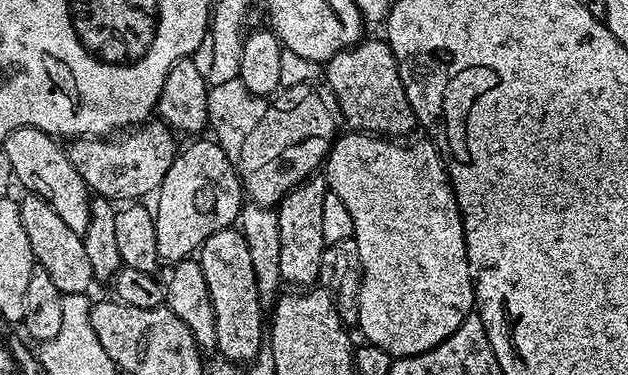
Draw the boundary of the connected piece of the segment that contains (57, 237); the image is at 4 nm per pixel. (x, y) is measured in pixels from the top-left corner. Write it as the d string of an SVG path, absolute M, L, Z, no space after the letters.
M27 192L19 202L21 228L25 228L25 236L29 236L29 248L33 252L38 266L45 268L57 284L57 288L65 294L87 294L91 282L96 281L93 267L89 264L89 255L85 253L83 235L73 232L57 212L41 196Z

